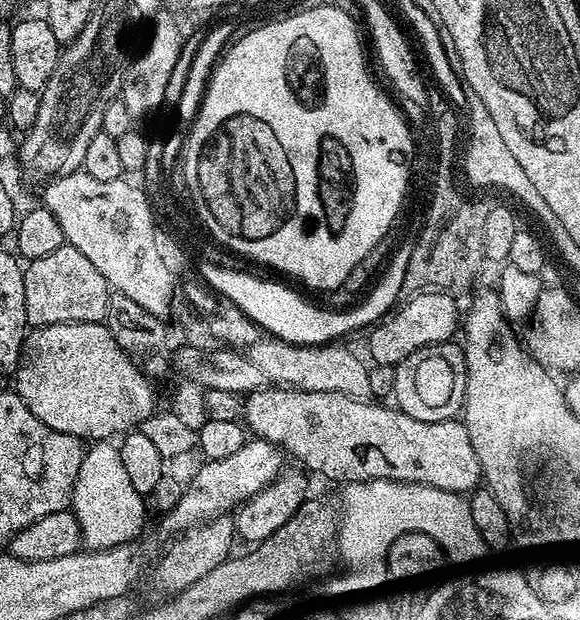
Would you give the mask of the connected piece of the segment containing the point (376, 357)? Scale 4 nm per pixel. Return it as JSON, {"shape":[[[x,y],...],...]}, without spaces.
{"shape":[[[448,290],[417,292],[415,296],[407,297],[391,314],[371,325],[366,332],[371,363],[395,366],[402,358],[414,354],[414,350],[451,341],[462,320],[461,309],[456,309],[456,300],[452,296],[455,295]]]}

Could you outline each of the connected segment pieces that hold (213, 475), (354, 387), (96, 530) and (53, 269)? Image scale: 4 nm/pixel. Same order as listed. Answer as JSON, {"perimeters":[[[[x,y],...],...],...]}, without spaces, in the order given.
{"perimeters":[[[[259,438],[245,439],[242,450],[230,454],[230,458],[204,460],[201,468],[193,474],[192,481],[187,481],[180,501],[163,517],[165,526],[183,530],[193,522],[210,520],[217,514],[235,509],[264,488],[285,464],[285,453],[277,445]]],[[[264,334],[251,342],[244,349],[244,353],[271,383],[315,392],[338,392],[350,397],[367,399],[372,396],[369,367],[366,362],[362,363],[352,351],[342,344],[331,342],[308,346],[290,343],[276,336]]],[[[96,442],[85,451],[82,466],[78,466],[70,511],[76,515],[83,547],[88,550],[128,544],[143,530],[145,497],[134,490],[122,467],[122,454],[115,443]]],[[[65,242],[46,258],[31,261],[24,268],[26,286],[26,318],[29,325],[99,324],[107,314],[110,289],[106,278],[98,274],[94,262],[82,250]]]]}

